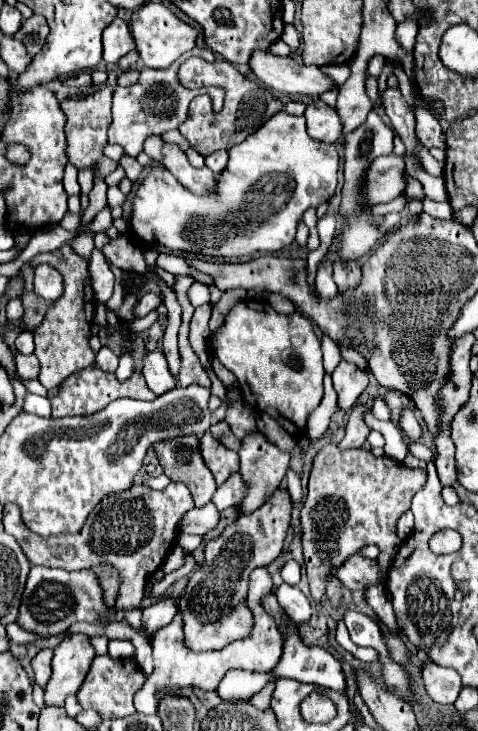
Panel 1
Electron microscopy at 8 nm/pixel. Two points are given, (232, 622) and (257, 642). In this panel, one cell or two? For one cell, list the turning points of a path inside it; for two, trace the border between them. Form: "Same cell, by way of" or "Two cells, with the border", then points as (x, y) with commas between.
Two cells, with the border (205, 651), (220, 650), (228, 643), (248, 638), (253, 633), (254, 616), (246, 603), (248, 586)

